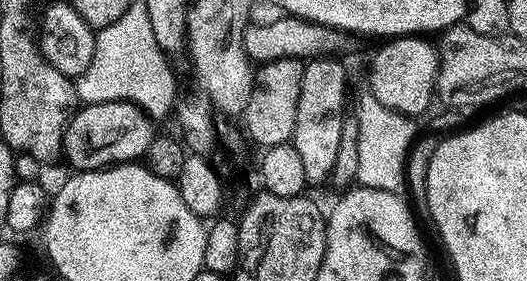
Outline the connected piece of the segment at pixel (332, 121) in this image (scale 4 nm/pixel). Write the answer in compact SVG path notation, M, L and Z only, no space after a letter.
M318 57L310 60L303 71L303 87L299 91L299 111L295 114L292 145L299 151L303 175L310 186L326 184L335 167L345 106L345 69L340 60Z

